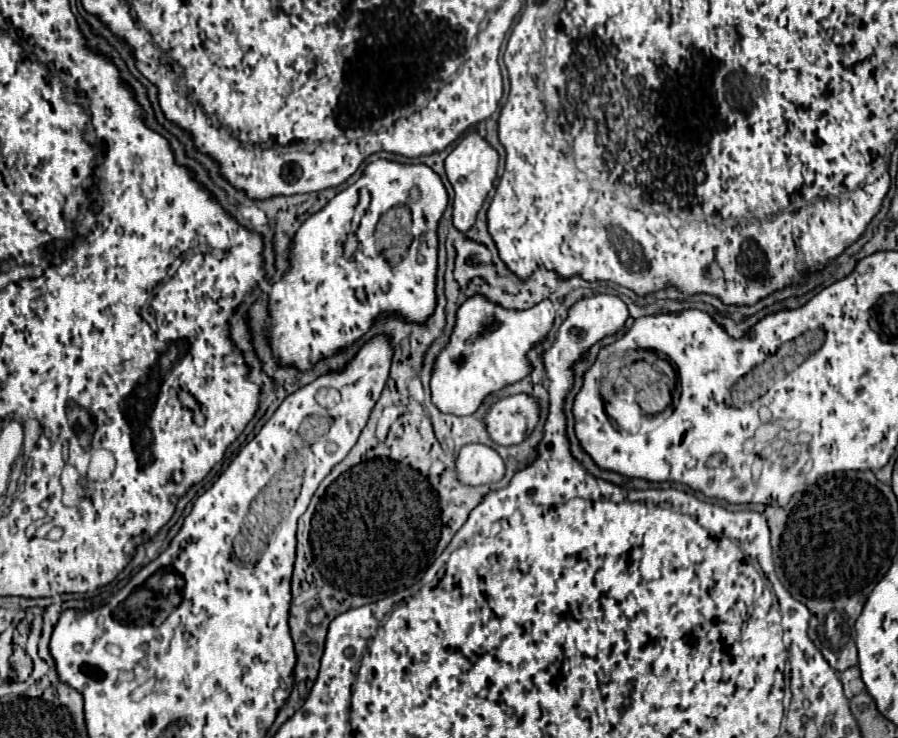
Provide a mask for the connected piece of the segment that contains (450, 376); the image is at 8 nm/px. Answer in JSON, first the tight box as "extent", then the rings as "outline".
{"extent":[431,296,555,416],"outline":[[[485,296],[469,298],[457,310],[457,324],[449,344],[437,356],[431,376],[433,404],[447,414],[467,416],[473,414],[483,400],[531,374],[533,366],[527,360],[529,350],[541,344],[551,332],[555,320],[555,306],[549,300],[529,310],[505,310]]]}

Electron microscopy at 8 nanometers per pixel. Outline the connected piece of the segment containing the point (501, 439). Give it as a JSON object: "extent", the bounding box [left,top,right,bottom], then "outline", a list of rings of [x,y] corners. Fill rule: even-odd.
{"extent":[485,394,539,446],"outline":[[[531,394],[501,398],[485,416],[487,432],[501,446],[515,446],[531,434],[539,422],[539,402]]]}

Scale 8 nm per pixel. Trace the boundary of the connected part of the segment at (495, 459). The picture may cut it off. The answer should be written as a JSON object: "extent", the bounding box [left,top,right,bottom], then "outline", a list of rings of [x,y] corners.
{"extent":[457,444,505,486],"outline":[[[467,444],[461,448],[457,458],[459,480],[471,486],[499,482],[505,476],[503,458],[489,446]]]}

